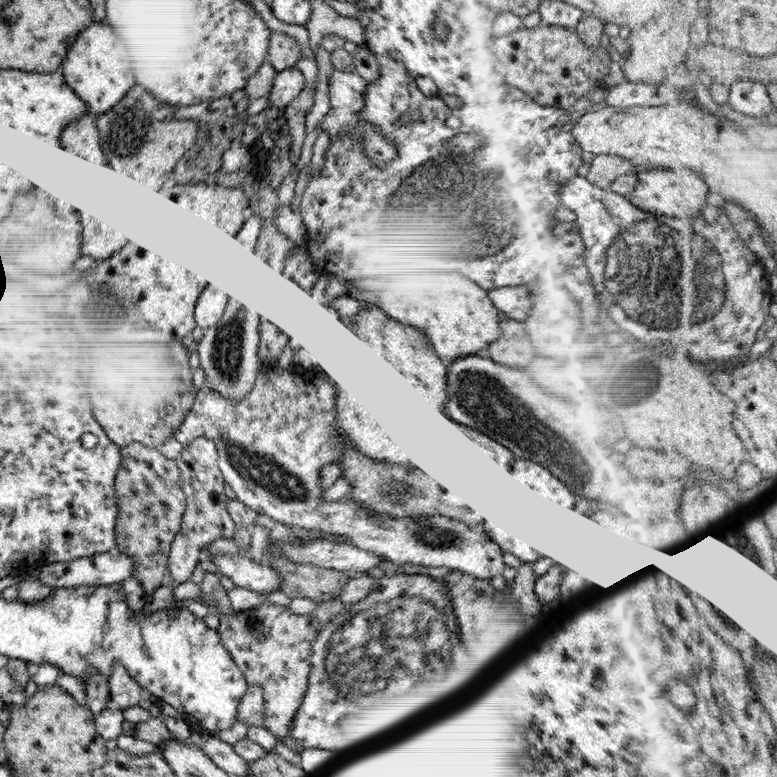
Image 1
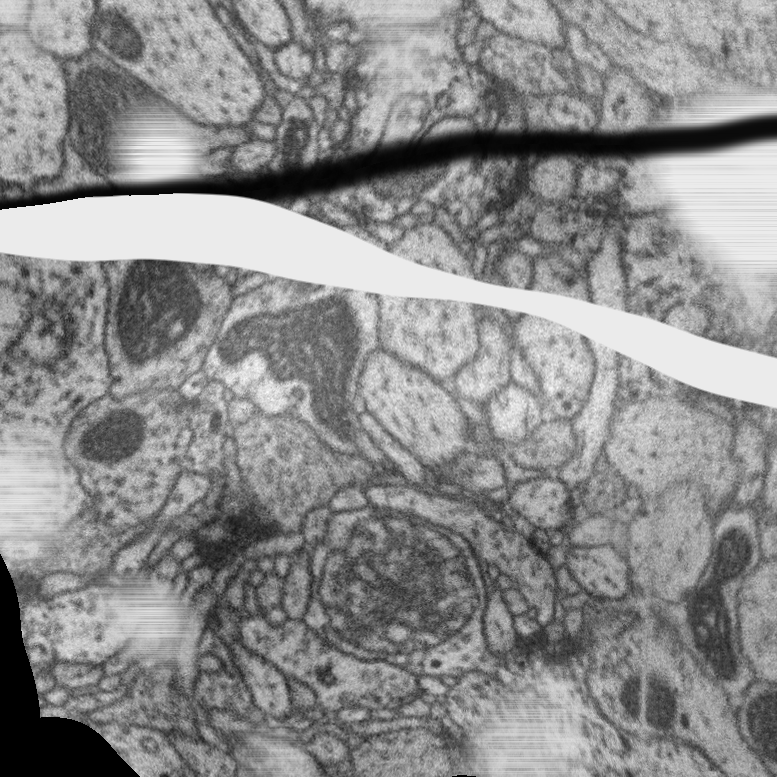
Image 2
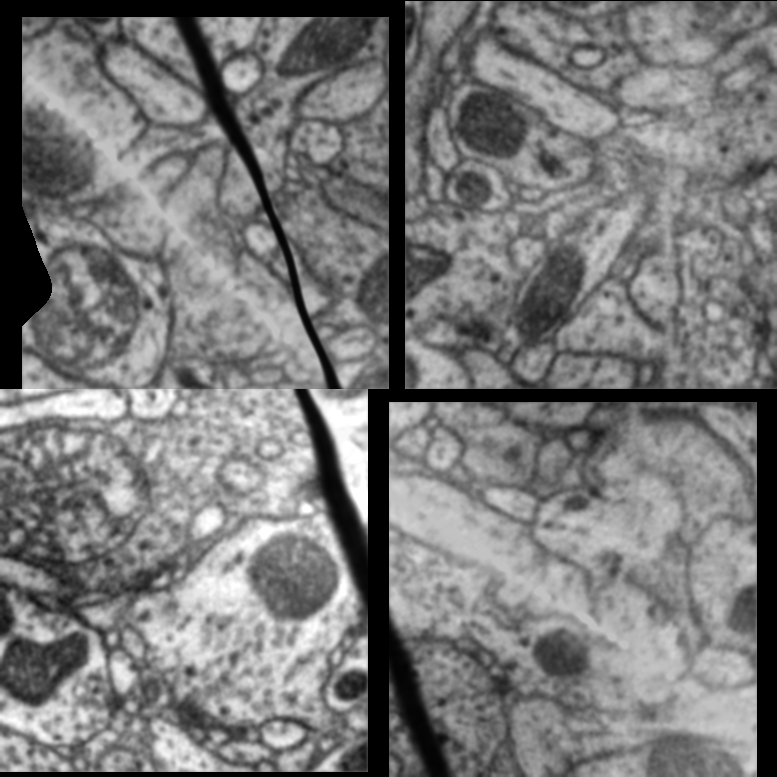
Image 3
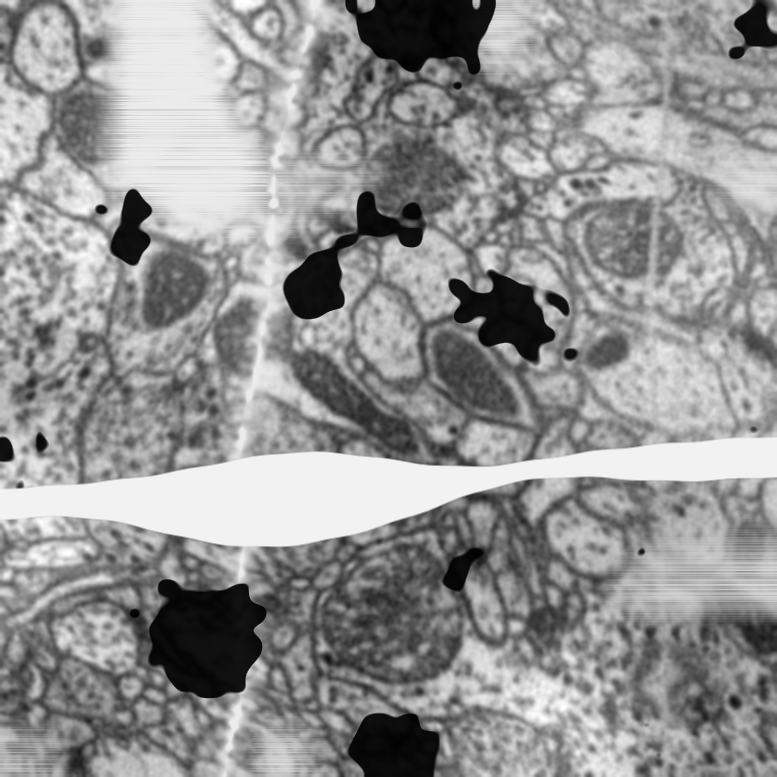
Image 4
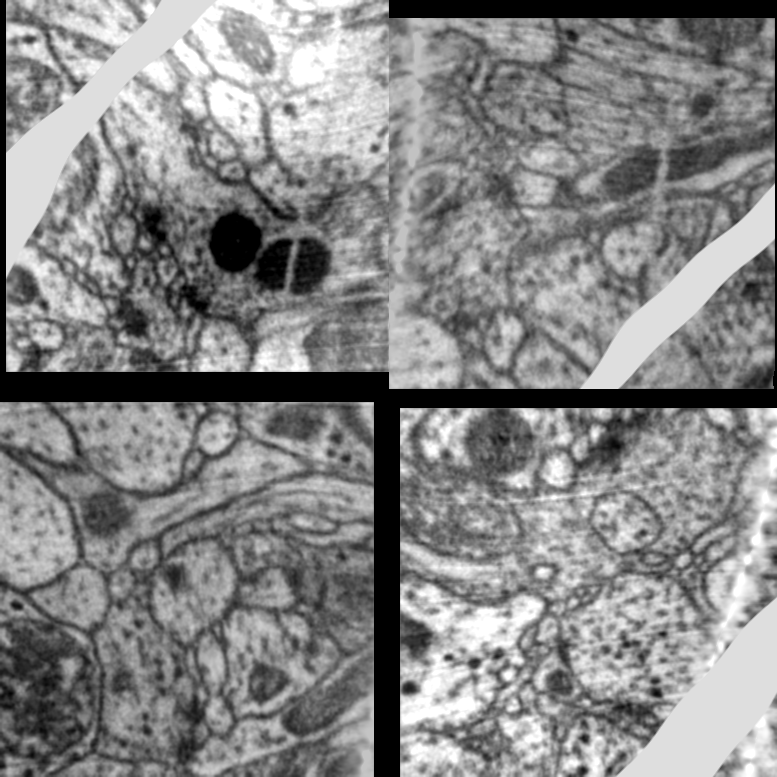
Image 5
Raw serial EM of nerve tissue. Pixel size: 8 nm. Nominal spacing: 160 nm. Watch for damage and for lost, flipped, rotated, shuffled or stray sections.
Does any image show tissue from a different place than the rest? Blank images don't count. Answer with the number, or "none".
none

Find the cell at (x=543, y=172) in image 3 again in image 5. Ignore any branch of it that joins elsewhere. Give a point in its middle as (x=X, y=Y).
(x=525, y=99)

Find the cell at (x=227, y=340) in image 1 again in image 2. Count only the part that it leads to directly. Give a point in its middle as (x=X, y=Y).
(x=297, y=144)

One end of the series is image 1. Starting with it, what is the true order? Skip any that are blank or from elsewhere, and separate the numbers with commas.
1, 4, 2, 5, 3

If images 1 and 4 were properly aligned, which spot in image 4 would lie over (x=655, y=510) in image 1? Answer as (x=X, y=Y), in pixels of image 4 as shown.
(x=645, y=523)

